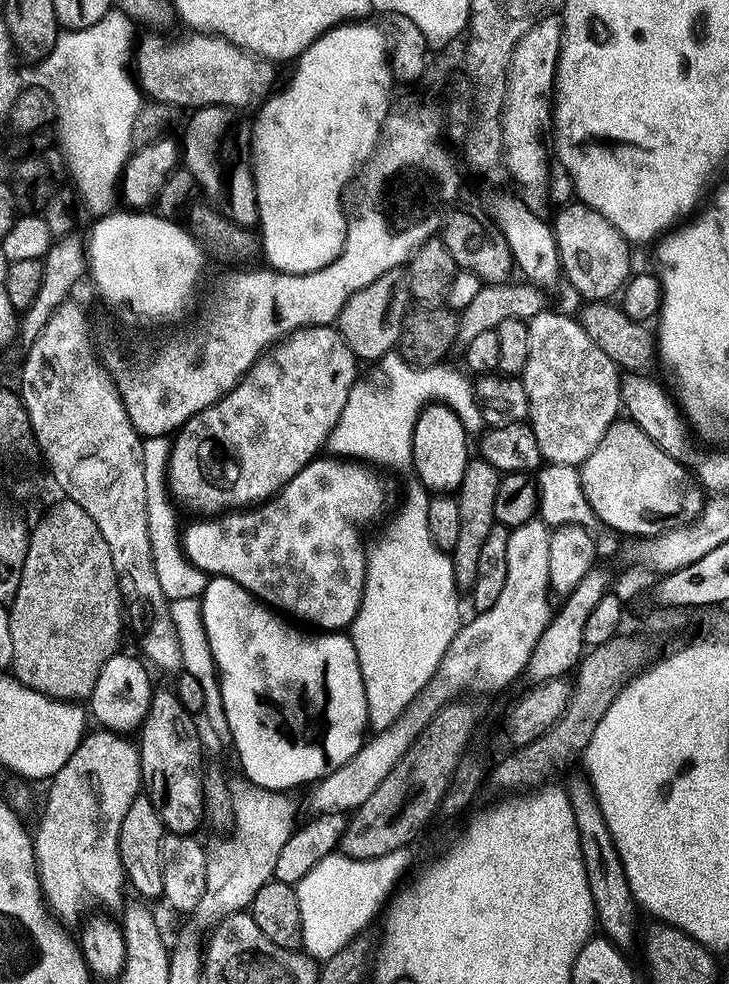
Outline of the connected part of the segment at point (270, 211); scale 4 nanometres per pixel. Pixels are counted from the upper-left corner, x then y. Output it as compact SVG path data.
M349 22L332 28L302 53L295 61L296 73L288 89L280 97L275 97L276 109L264 124L264 137L261 140L259 137L258 164L262 171L258 176L258 232L262 237L263 263L273 272L313 272L334 262L342 250L346 211L340 205L340 195L348 179L356 171L357 175L372 159L381 143L389 119L388 107L392 104L394 68L390 63L389 37L384 28L382 30L376 24L364 23L368 22Z

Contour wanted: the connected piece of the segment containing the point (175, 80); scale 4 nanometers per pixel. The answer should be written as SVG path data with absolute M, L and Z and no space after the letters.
M199 30L173 40L167 40L164 34L148 35L152 36L138 44L136 72L143 91L147 95L149 92L153 101L192 110L217 106L244 110L240 108L256 108L273 95L277 65L265 56L256 56L226 38Z

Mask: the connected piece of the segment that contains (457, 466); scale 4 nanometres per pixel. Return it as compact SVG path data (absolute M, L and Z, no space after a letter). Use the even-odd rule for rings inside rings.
M428 402L421 408L416 418L414 434L412 435L412 468L416 472L415 479L423 484L425 489L432 494L452 494L459 489L462 474L466 470L470 453L468 453L469 432L463 428L462 422L446 405Z

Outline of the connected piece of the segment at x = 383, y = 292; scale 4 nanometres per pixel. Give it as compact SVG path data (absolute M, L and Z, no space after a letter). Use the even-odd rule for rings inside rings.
M401 267L395 268L379 275L369 286L351 295L339 312L337 331L359 361L379 361L387 352L395 349L409 304L407 273Z

